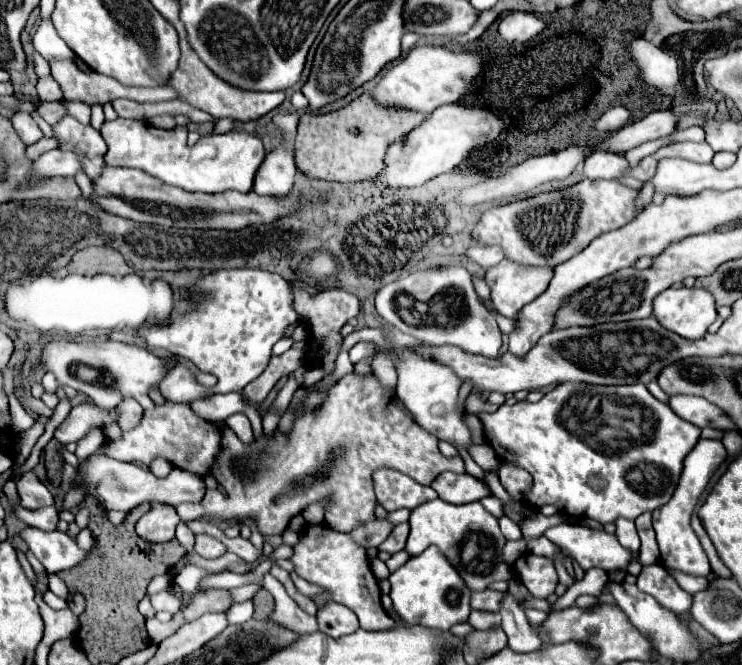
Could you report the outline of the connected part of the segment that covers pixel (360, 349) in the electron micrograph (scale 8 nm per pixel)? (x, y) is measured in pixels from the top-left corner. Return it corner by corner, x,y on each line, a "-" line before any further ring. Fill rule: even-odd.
358,342
350,350
350,360
352,360
352,364
358,364
360,360
366,360
366,358
372,360
378,352
380,352
380,348
376,344
372,344
372,342

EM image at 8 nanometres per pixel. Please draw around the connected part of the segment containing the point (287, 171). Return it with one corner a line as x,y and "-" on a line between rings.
282,140
272,152
266,154
262,166
254,178
254,192
264,196
284,196
294,184
294,156
286,140

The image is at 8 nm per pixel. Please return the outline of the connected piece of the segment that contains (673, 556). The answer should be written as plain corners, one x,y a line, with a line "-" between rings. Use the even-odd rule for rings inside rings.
704,438
698,440
698,444
692,448
692,452
684,460
684,472
682,472
680,484
678,484
672,500
668,504
664,504
664,508
658,508
656,512
652,512
652,524
654,524
656,540
660,546
660,560
666,568
676,568
676,570
696,574
696,576
710,574
708,556
702,550
700,540
690,526
690,516
698,504
698,498
706,490
706,484
710,482
710,478
714,476
718,466
724,462
724,458
726,458
726,452
722,452
720,440
704,440

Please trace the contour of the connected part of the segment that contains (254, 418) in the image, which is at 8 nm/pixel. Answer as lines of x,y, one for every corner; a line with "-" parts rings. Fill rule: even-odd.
216,394
206,400
194,400
192,410
206,418
206,420
226,420
232,414
246,414
252,422
252,430
255,438
263,434
262,418
258,416
256,408
242,398
242,394

